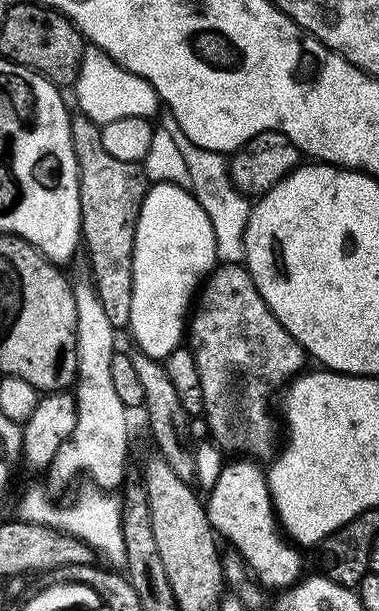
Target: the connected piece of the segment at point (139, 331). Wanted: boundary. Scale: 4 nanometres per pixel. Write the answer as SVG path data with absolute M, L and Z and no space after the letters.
M157 182L149 185L148 192L142 200L142 208L138 216L138 224L136 225L136 239L134 240L134 300L130 304L130 320L128 326L132 330L132 336L137 344L136 348L151 358L163 360L165 356L181 345L186 334L186 319L190 314L190 307L193 305L194 299L197 297L198 291L201 289L202 283L212 273L216 261L216 245L214 244L214 228L210 228L210 219L206 217L206 212L202 212L202 204L198 204L198 200L193 196L191 190L182 187L176 187L172 183Z

